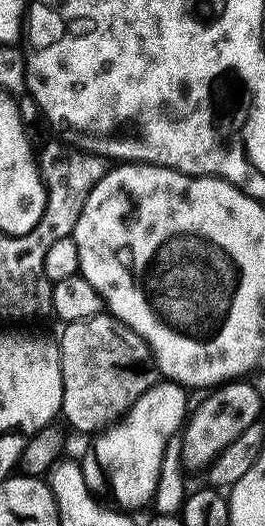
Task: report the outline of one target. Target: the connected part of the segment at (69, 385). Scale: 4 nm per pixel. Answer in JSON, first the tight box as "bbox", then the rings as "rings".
{"bbox":[57,314,161,434],"rings":[[[100,314],[88,320],[64,323],[62,327],[63,337],[57,340],[63,367],[62,419],[79,432],[98,434],[122,421],[156,384],[161,373],[151,348],[116,316]]]}

